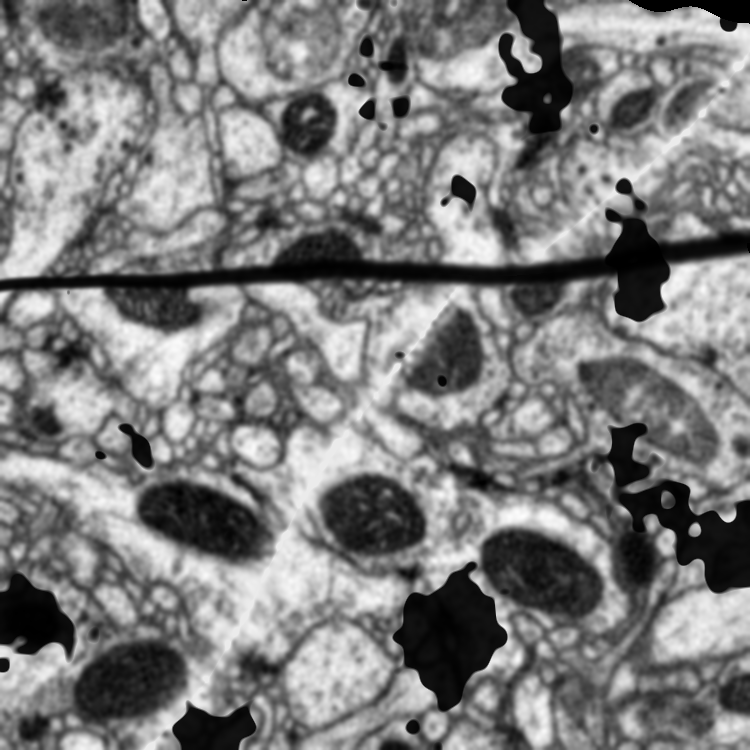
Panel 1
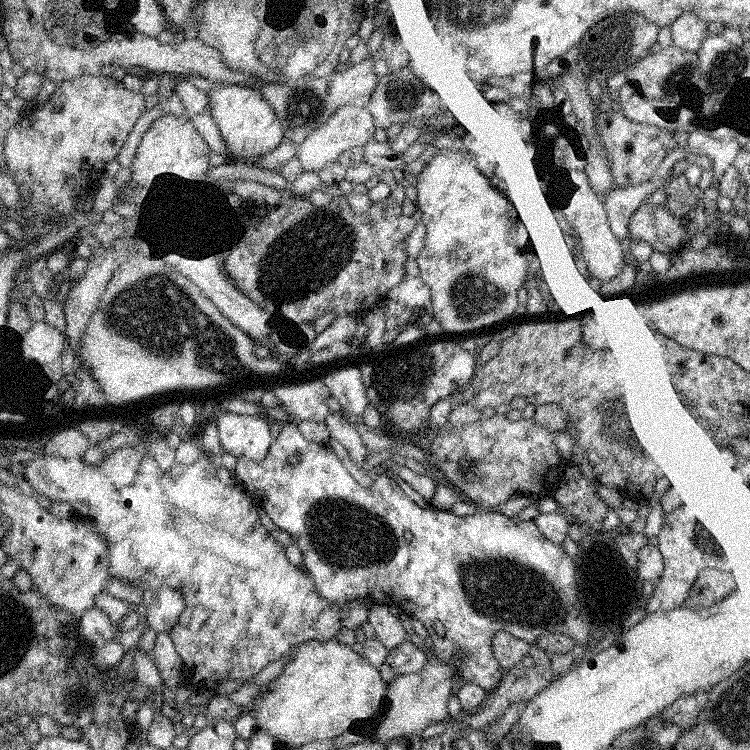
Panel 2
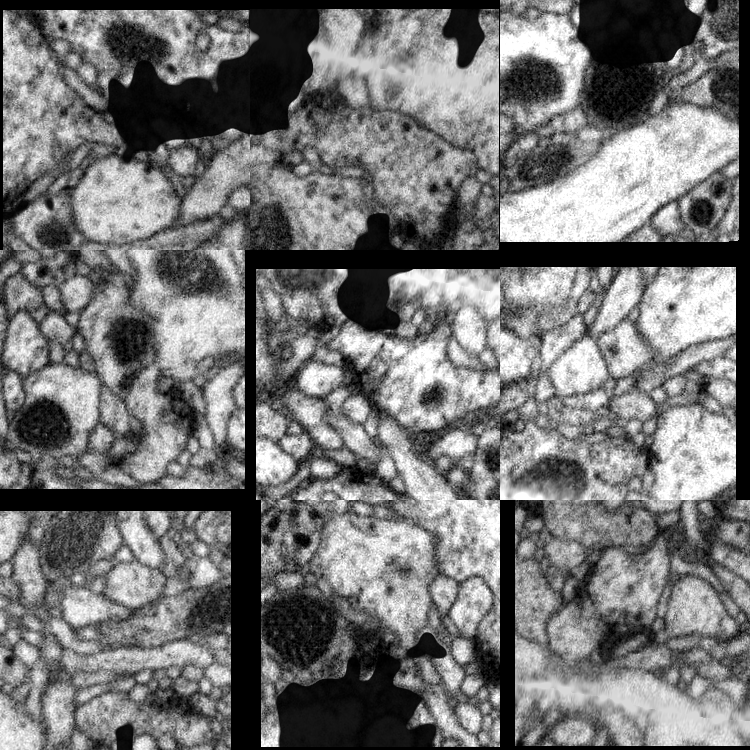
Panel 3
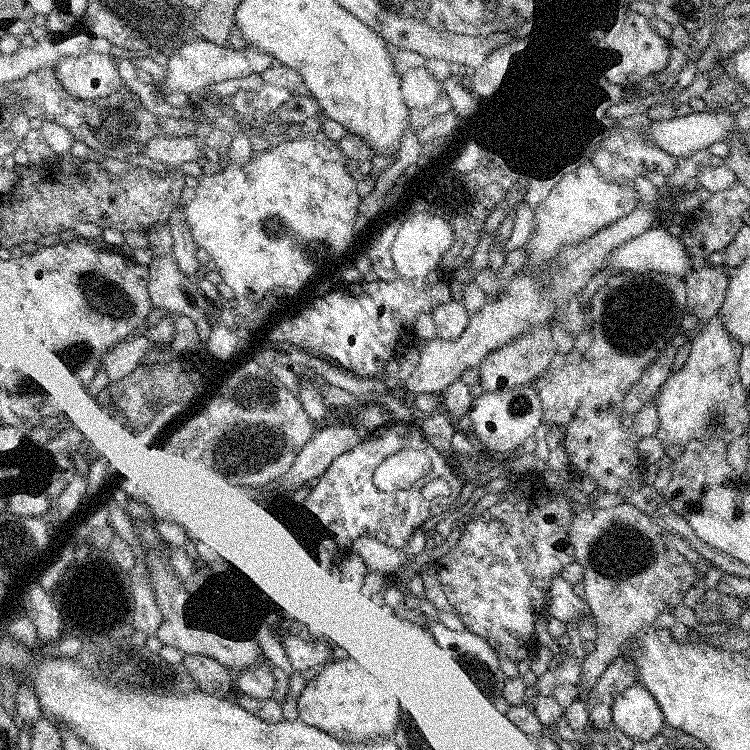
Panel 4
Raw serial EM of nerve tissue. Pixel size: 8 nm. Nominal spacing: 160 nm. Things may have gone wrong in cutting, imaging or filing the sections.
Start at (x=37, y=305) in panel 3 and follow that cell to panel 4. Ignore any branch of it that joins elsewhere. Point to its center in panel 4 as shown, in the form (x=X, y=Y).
(x=749, y=243)

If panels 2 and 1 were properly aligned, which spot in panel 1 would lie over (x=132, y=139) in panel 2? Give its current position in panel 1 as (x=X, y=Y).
(x=144, y=140)

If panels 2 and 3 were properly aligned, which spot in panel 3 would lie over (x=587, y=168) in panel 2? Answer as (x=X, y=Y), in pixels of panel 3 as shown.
(x=43, y=670)

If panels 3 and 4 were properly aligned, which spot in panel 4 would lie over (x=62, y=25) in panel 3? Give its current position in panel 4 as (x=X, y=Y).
(x=450, y=493)

